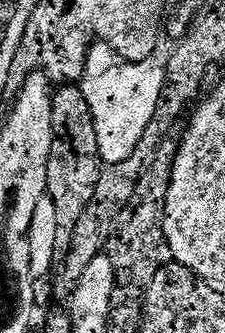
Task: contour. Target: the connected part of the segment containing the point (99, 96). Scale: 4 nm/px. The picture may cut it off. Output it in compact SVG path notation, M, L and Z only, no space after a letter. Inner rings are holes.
M164 26L155 31L157 50L147 51L143 59L131 59L131 55L123 55L111 39L102 39L99 37L84 54L84 60L81 64L81 81L78 89L85 101L88 102L90 112L96 116L96 130L99 132L101 156L107 161L121 161L123 157L129 155L131 149L136 149L141 143L144 135L144 128L149 120L155 115L156 107L161 102L162 91L167 87L167 71L170 56L164 54L167 49L176 46L169 33L169 29ZM137 79L137 87L132 87ZM135 120L139 127L130 129L128 121Z

